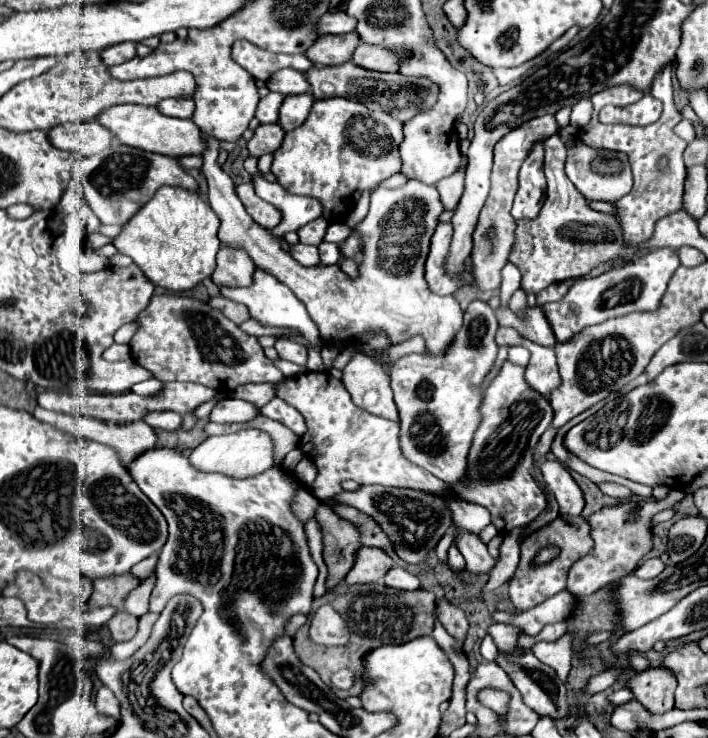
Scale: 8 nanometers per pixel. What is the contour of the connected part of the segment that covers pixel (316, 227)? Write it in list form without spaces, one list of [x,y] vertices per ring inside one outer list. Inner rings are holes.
[[[324,218],[312,220],[310,224],[306,224],[306,226],[302,226],[298,230],[298,238],[300,238],[302,244],[314,244],[314,246],[318,246],[322,242],[322,238],[324,238],[326,228],[328,228],[328,222]]]

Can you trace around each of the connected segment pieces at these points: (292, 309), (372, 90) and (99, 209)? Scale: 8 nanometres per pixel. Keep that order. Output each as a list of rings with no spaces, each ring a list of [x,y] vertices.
[[[256,270],[254,272],[254,284],[248,288],[222,288],[220,290],[224,298],[230,298],[238,304],[244,304],[250,310],[250,318],[266,324],[266,326],[274,326],[274,328],[288,328],[288,330],[296,330],[300,332],[302,338],[306,338],[306,342],[310,342],[308,346],[308,370],[320,370],[322,368],[322,358],[320,358],[320,348],[322,348],[322,340],[318,334],[316,324],[310,320],[304,304],[294,296],[294,292],[290,288],[286,288],[282,282],[278,282],[274,276]]]
[[[352,62],[340,64],[340,66],[314,66],[310,72],[306,72],[306,80],[312,88],[312,94],[316,100],[320,98],[334,98],[344,96],[348,100],[364,102],[370,110],[382,110],[394,116],[400,122],[410,120],[422,110],[428,110],[436,98],[438,98],[438,86],[424,78],[410,78],[402,74],[382,74],[382,72],[370,72],[364,70]]]
[[[112,146],[98,156],[84,158],[78,176],[84,186],[84,198],[102,224],[124,226],[162,186],[180,186],[198,192],[196,180],[188,176],[174,158],[158,156],[154,152],[142,152],[130,146]]]

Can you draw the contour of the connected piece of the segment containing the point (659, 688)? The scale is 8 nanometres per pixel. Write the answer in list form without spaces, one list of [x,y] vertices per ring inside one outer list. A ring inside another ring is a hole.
[[[662,666],[638,672],[634,678],[626,680],[626,686],[634,692],[636,700],[652,714],[664,714],[672,710],[676,684],[676,674]]]

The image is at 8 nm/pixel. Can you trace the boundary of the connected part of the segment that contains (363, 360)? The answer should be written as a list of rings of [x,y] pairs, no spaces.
[[[356,354],[342,370],[342,382],[356,406],[390,420],[398,420],[398,410],[392,400],[390,378],[386,370],[372,358]]]

